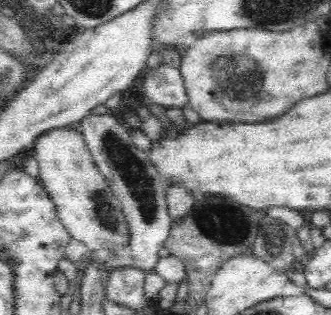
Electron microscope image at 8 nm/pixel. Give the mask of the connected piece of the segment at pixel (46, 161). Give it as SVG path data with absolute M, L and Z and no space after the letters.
M69 127L45 132L28 152L39 164L39 183L49 194L56 214L72 240L84 244L86 252L107 255L130 244L131 232L120 201L100 174L79 130Z

